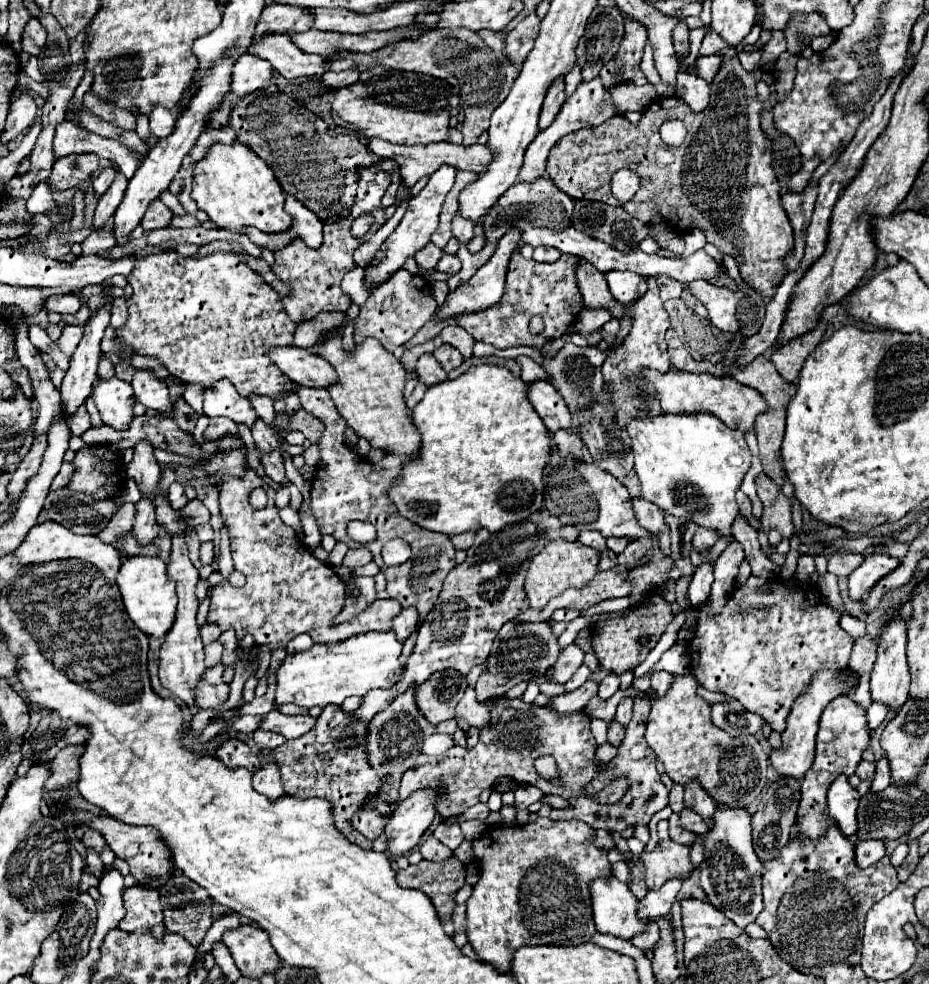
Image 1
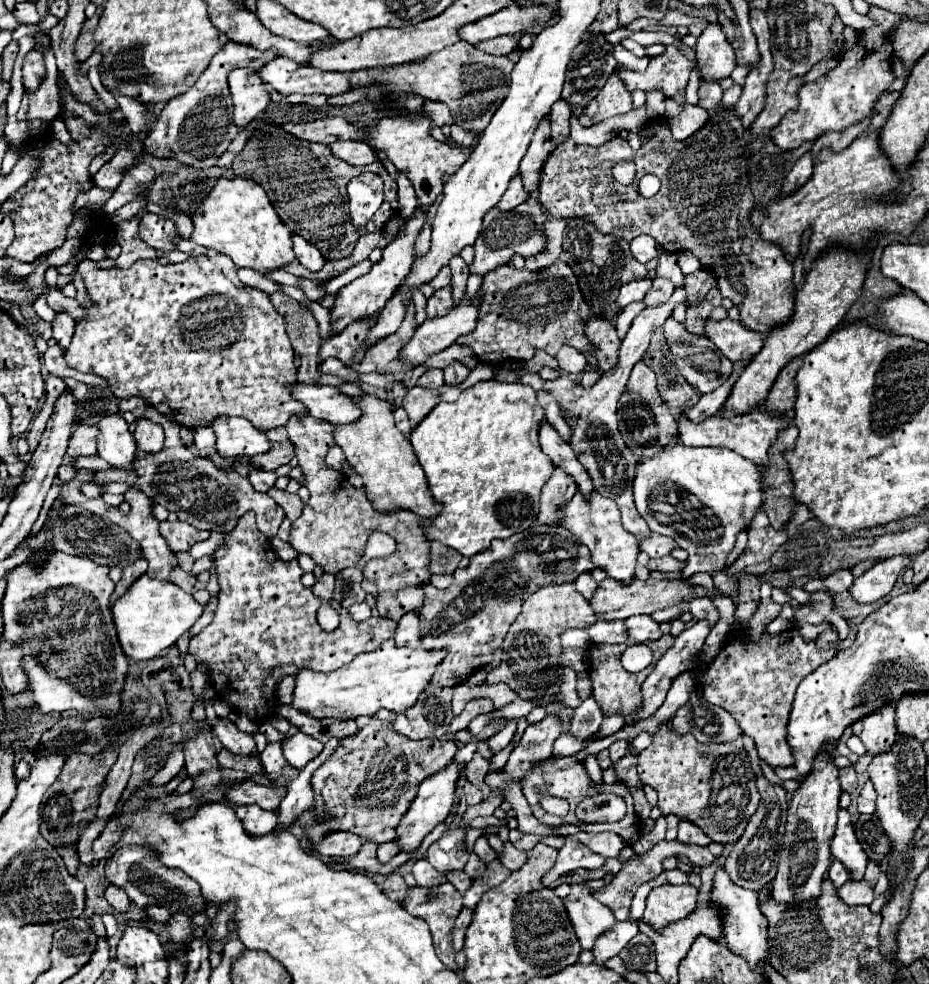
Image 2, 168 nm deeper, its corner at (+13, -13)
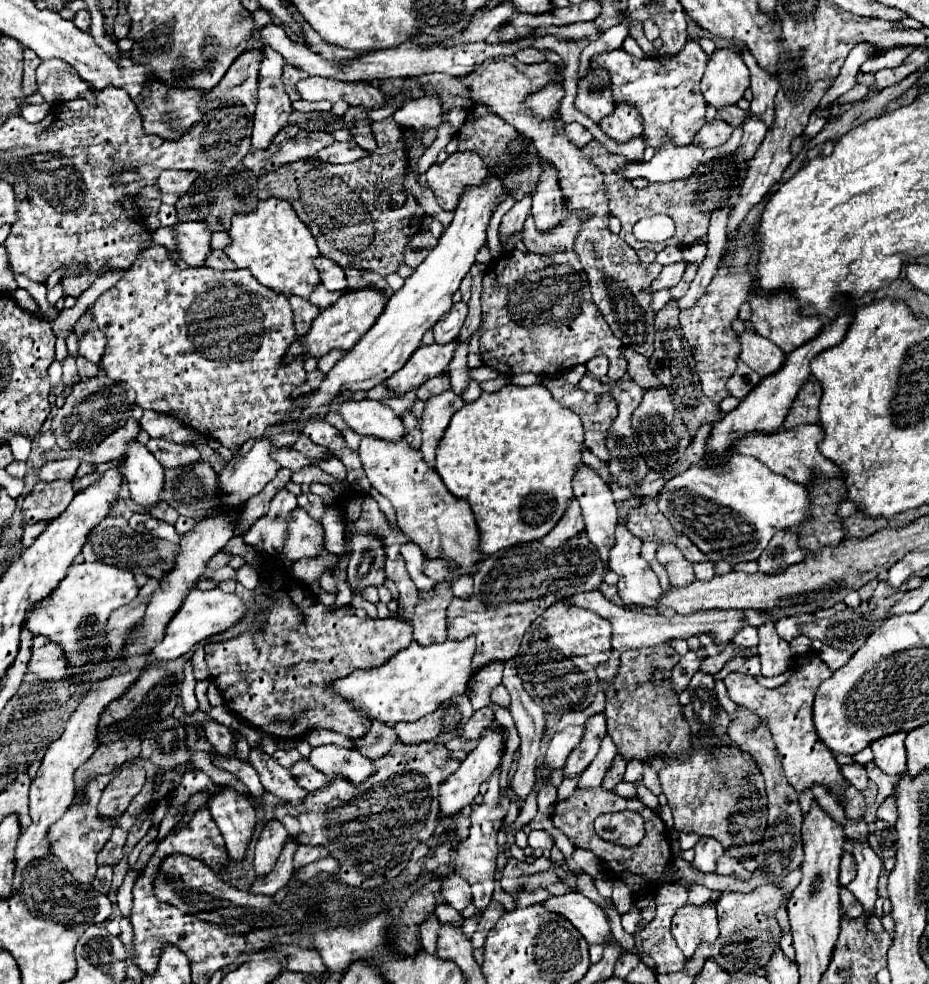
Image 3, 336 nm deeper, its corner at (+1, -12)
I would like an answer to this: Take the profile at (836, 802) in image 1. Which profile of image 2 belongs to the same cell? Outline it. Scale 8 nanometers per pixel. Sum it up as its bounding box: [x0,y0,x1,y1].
[830,808,868,880]

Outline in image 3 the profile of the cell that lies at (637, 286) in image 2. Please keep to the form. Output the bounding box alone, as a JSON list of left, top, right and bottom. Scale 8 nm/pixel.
[652,261,686,291]

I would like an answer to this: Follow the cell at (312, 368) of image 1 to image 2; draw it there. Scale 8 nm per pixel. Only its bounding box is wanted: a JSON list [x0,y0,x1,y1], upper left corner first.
[288,382,360,424]

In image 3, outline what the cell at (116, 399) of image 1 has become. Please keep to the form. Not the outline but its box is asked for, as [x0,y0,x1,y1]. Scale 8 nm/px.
[122,441,164,509]

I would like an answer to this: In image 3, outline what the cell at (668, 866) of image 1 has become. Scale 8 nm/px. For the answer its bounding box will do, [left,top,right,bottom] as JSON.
[672,903,718,959]

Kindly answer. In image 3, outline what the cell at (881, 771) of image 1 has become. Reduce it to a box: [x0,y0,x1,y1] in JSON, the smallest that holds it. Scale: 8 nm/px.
[878,797,898,825]

